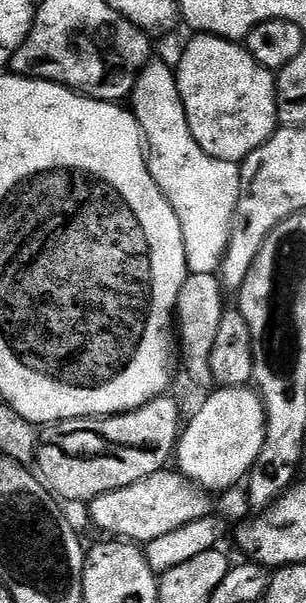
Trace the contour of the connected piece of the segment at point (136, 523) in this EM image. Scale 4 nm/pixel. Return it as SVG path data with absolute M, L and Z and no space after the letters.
M164 470L161 472L148 471L139 480L134 480L131 484L125 484L121 488L112 488L109 492L100 492L95 499L90 501L91 520L97 527L105 532L112 532L112 537L124 538L140 546L146 546L154 539L162 535L169 534L179 527L185 526L203 516L212 515L213 508L203 496L204 493L198 487L193 486L186 476L175 470Z

